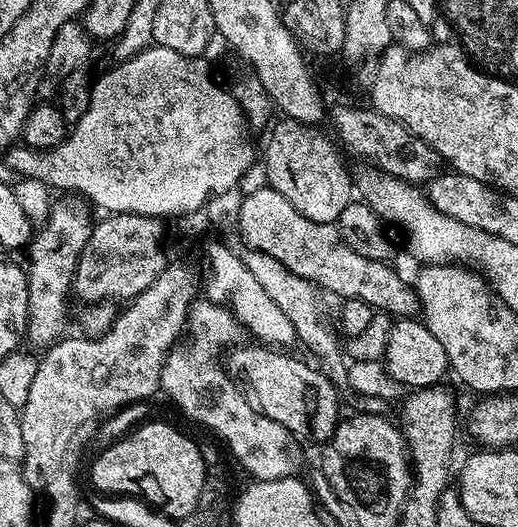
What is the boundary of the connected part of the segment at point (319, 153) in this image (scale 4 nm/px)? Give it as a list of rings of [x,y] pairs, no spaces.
[[[278,119],[266,141],[266,177],[269,188],[284,195],[300,215],[318,224],[335,224],[340,211],[355,200],[356,186],[352,169],[338,154],[339,146],[333,141],[334,146],[320,130],[299,121]]]

